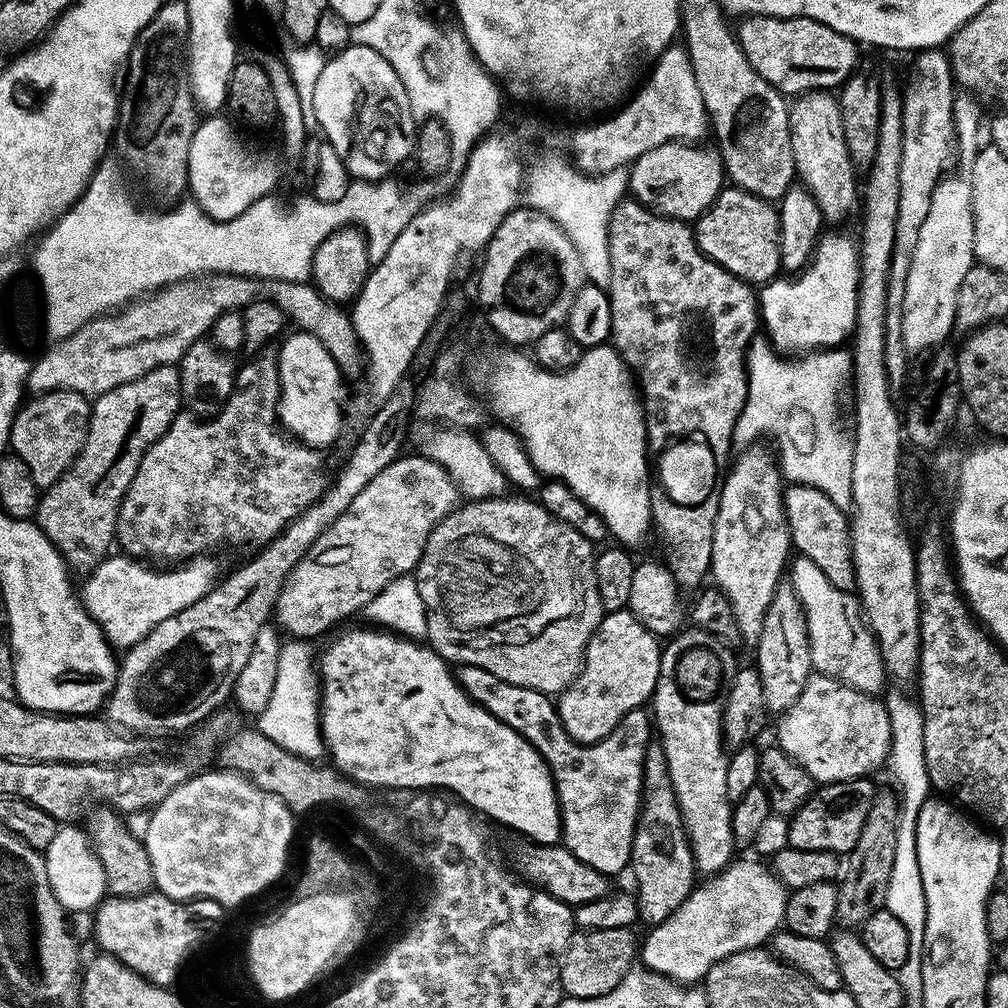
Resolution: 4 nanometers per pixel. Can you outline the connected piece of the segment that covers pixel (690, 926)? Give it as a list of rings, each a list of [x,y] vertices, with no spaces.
[[[756,858],[751,859],[737,859],[715,876],[705,879],[692,889],[686,902],[682,902],[682,906],[678,906],[678,910],[674,910],[674,914],[670,914],[666,922],[653,925],[648,930],[649,934],[645,940],[643,937],[640,946],[640,960],[645,968],[662,974],[668,977],[669,981],[681,986],[692,986],[703,981],[708,971],[718,962],[730,958],[730,954],[758,948],[771,941],[783,925],[789,889],[784,887],[767,863]]]

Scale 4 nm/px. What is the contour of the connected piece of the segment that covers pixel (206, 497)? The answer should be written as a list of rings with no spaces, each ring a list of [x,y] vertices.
[[[257,355],[239,369],[236,391],[217,416],[197,418],[181,411],[166,434],[146,450],[138,474],[134,474],[134,482],[120,503],[114,540],[118,548],[120,544],[121,553],[144,562],[187,562],[193,556],[211,553],[219,544],[252,543],[260,548],[323,496],[326,479],[320,473],[319,451],[282,431],[278,423],[280,366],[275,355],[264,355]]]

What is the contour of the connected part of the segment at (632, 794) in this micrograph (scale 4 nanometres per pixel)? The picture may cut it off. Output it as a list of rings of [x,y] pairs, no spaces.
[[[459,665],[454,675],[460,683],[460,688],[475,704],[480,704],[491,716],[510,726],[523,740],[529,740],[533,750],[548,765],[552,781],[556,784],[556,800],[560,804],[560,835],[563,847],[568,848],[574,858],[586,862],[586,866],[594,866],[594,870],[606,877],[615,877],[615,872],[620,872],[623,868],[625,871],[632,858],[632,839],[636,833],[636,821],[640,814],[644,791],[644,755],[654,738],[653,717],[644,708],[635,708],[620,719],[618,726],[614,726],[614,730],[610,730],[606,738],[593,744],[578,744],[565,737],[553,697],[545,696],[538,690],[502,682],[502,678],[478,666]]]

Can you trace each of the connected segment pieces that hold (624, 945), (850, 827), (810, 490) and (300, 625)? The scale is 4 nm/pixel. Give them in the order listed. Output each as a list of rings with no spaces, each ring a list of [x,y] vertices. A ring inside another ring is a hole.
[[[615,928],[614,930],[590,930],[589,932],[580,930],[572,935],[566,946],[566,954],[560,963],[563,995],[568,998],[598,998],[599,995],[606,995],[618,986],[638,960],[638,936],[636,940],[634,933],[632,928]]]
[[[861,778],[817,787],[812,797],[788,821],[788,847],[837,854],[852,852],[858,834],[862,834],[862,826],[866,826],[866,814],[870,814],[872,799],[878,791],[872,782]]]
[[[789,483],[783,494],[784,521],[792,536],[792,548],[799,555],[810,558],[810,562],[814,562],[814,566],[818,566],[818,570],[822,570],[822,574],[826,574],[826,578],[834,582],[834,586],[845,590],[855,589],[852,534],[845,509],[830,502],[830,498],[826,498],[826,494],[822,494],[822,490],[814,486]]]
[[[423,454],[397,456],[314,541],[307,554],[294,566],[294,570],[290,570],[276,598],[275,623],[292,635],[289,637],[308,638],[304,636],[320,636],[323,632],[330,631],[339,620],[344,620],[355,612],[363,613],[364,607],[374,598],[378,598],[378,594],[382,594],[382,590],[386,590],[386,586],[394,582],[394,578],[415,573],[434,526],[438,526],[442,518],[450,515],[457,504],[457,486],[450,474],[446,474],[446,470],[438,466],[438,462]]]

